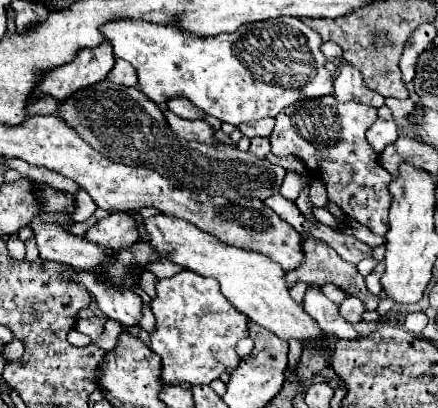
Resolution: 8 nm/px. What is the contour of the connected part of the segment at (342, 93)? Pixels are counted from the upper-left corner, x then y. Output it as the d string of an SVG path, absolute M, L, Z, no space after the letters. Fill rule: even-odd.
M336 57L336 59L340 61L340 73L334 79L334 95L338 101L358 101L370 107L384 105L384 97L378 95L376 91L370 91L364 85L360 71L350 67L348 61L344 61L344 57Z

